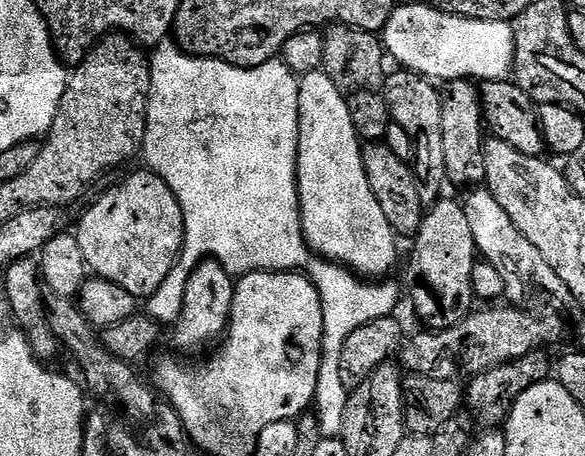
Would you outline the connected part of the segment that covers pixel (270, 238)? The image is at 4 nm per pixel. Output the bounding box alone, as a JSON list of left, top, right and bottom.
[143,38,401,438]

